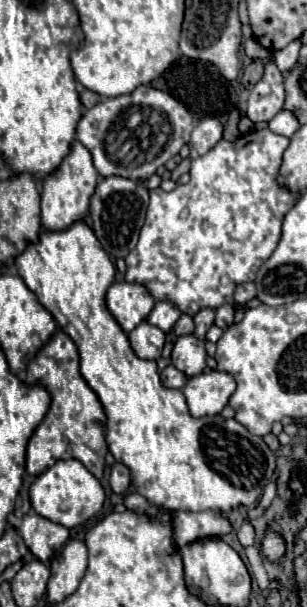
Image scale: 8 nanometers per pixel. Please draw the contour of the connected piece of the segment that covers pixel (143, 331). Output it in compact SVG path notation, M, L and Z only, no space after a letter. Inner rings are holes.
M142 322L140 326L136 326L128 334L128 338L130 338L130 346L132 346L132 350L138 358L156 360L156 358L160 358L166 336L156 326L150 326L148 322Z

